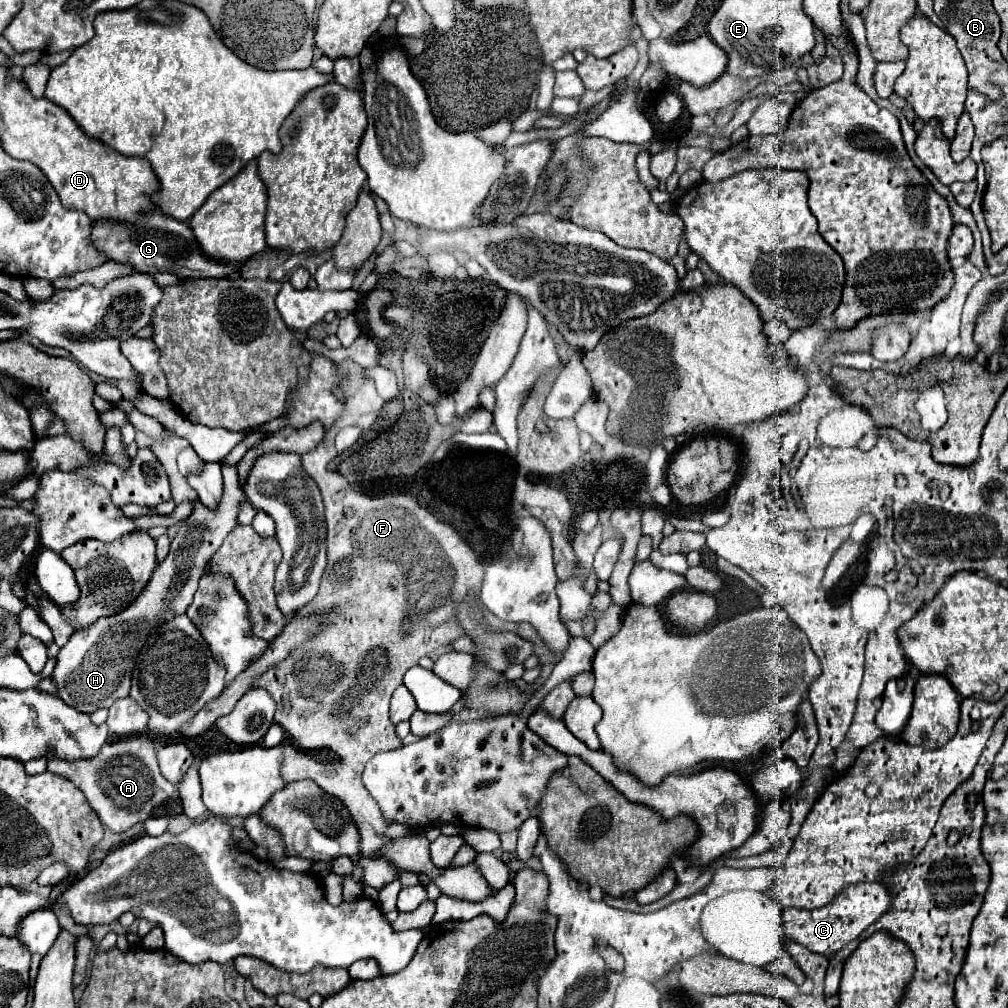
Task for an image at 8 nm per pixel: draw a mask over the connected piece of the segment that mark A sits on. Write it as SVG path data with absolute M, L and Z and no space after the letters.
M135 736L135 738L125 738L125 740L117 740L111 744L105 744L97 756L93 758L77 758L77 762L69 762L65 758L57 758L53 754L53 750L47 750L47 766L53 774L65 776L69 778L75 786L81 788L81 792L85 794L85 798L89 800L89 804L93 806L93 810L99 814L101 822L111 828L113 832L125 832L129 830L133 824L143 822L145 818L151 816L151 810L165 802L167 798L171 798L175 794L175 786L171 782L167 782L161 772L159 772L159 764L157 764L157 756L155 756L155 744L151 738L147 736Z

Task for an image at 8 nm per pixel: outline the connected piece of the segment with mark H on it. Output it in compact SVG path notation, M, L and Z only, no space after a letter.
M223 466L221 472L225 484L223 500L217 512L211 512L201 502L197 502L193 514L181 524L177 536L173 538L167 558L157 564L149 584L129 604L129 608L109 618L99 618L91 626L77 630L59 650L53 678L59 686L61 700L69 702L69 706L73 706L75 710L91 714L99 708L109 708L119 698L129 696L133 666L149 634L157 632L161 624L167 624L175 616L187 612L189 602L197 592L199 578L207 570L209 558L221 548L225 536L237 526L237 508L245 500L245 494L237 484L237 470L233 466Z

